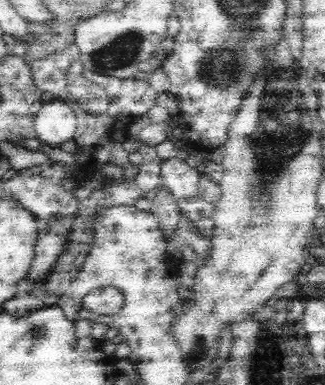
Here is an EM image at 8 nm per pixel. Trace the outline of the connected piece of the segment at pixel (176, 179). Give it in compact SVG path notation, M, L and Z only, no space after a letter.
M180 158L161 161L161 186L169 190L177 202L179 199L195 199L199 195L200 175L200 171Z

